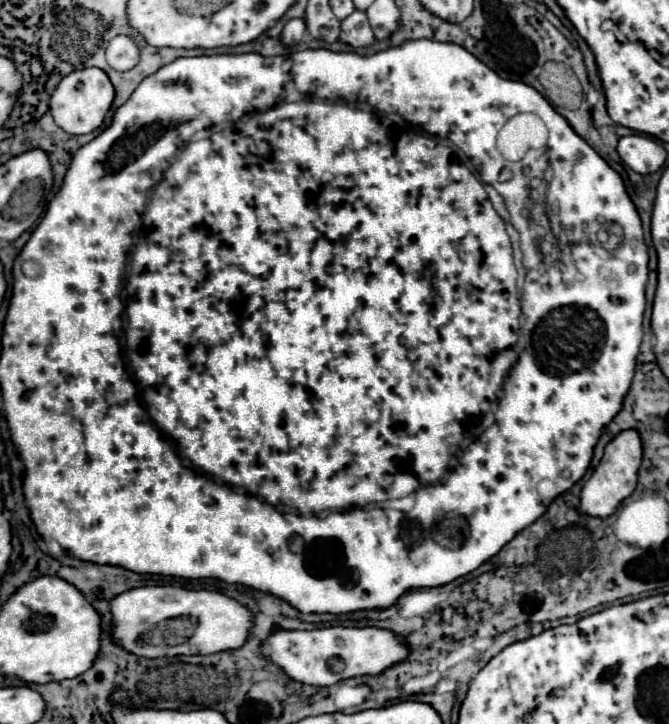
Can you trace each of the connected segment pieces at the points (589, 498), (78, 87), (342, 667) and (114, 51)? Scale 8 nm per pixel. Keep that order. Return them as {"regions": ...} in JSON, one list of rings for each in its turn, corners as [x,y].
{"regions":[[[[628,430],[620,432],[608,444],[598,468],[592,472],[592,476],[582,486],[582,492],[580,492],[580,510],[582,510],[582,514],[596,516],[596,518],[608,518],[610,514],[614,514],[618,504],[634,492],[640,462],[642,462],[640,436],[636,436],[636,432],[628,432]]],[[[84,68],[74,70],[72,74],[64,76],[56,86],[50,98],[50,112],[56,118],[56,124],[68,134],[88,134],[102,126],[106,110],[114,100],[114,88],[108,76],[100,68]]],[[[318,628],[318,630],[276,630],[262,644],[260,654],[284,670],[296,682],[312,686],[332,686],[340,680],[380,674],[392,664],[404,660],[400,638],[382,628]]],[[[128,36],[112,38],[106,48],[106,62],[118,72],[126,72],[126,70],[134,68],[138,62],[136,44]]]]}

